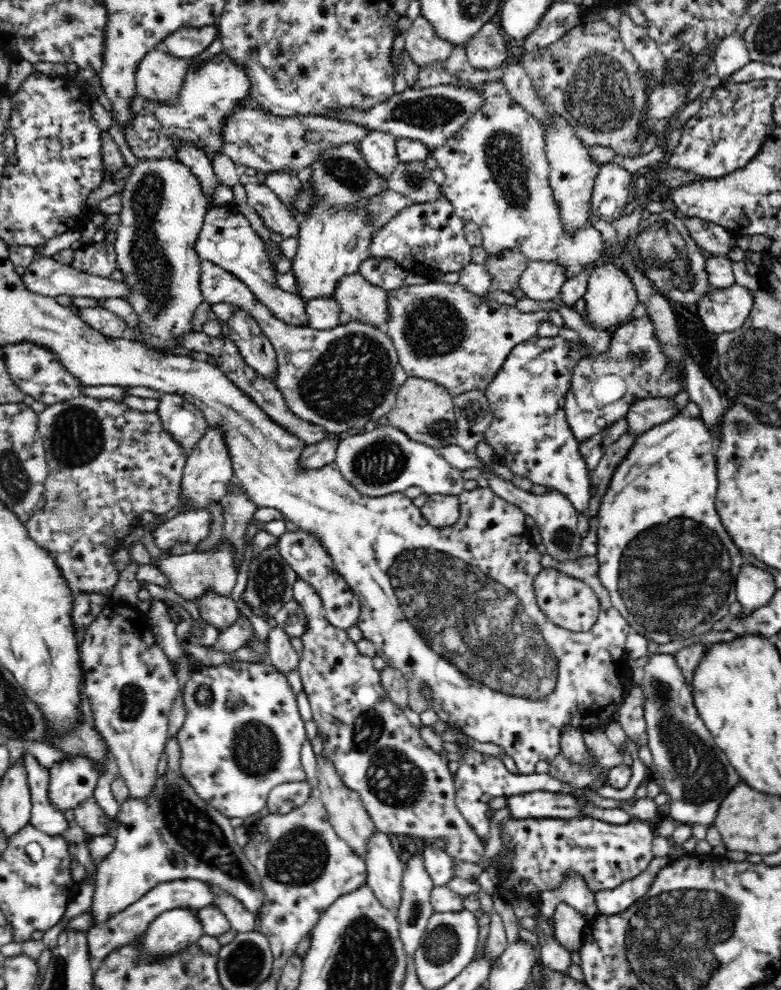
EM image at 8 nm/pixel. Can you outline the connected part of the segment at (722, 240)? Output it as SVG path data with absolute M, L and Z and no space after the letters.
M676 212L676 215L685 223L694 242L708 256L727 256L728 252L736 247L736 236L727 228L704 219L683 216L680 212Z

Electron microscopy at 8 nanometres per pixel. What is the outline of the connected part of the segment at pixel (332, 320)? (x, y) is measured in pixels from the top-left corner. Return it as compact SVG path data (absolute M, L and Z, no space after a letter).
M318 298L305 303L308 327L318 331L331 330L342 324L342 312L336 298Z

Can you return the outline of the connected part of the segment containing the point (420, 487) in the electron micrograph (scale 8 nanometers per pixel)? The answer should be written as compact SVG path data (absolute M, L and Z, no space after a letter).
M385 420L370 432L363 430L358 434L344 435L337 446L334 465L357 491L366 496L403 492L408 487L428 495L459 496L466 491L462 470L448 464L440 450L412 440Z

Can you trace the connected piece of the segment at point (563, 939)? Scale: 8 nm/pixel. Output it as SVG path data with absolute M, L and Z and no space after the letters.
M560 902L550 917L553 920L553 938L568 950L579 950L582 946L582 934L587 920L579 912L572 909L569 904Z

